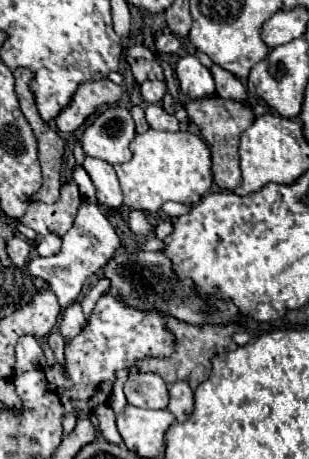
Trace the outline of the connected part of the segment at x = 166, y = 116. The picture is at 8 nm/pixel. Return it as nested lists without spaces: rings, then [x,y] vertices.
[[[147,104],[145,118],[153,130],[167,130],[167,132],[179,130],[179,120],[173,114],[169,114],[161,104]]]

